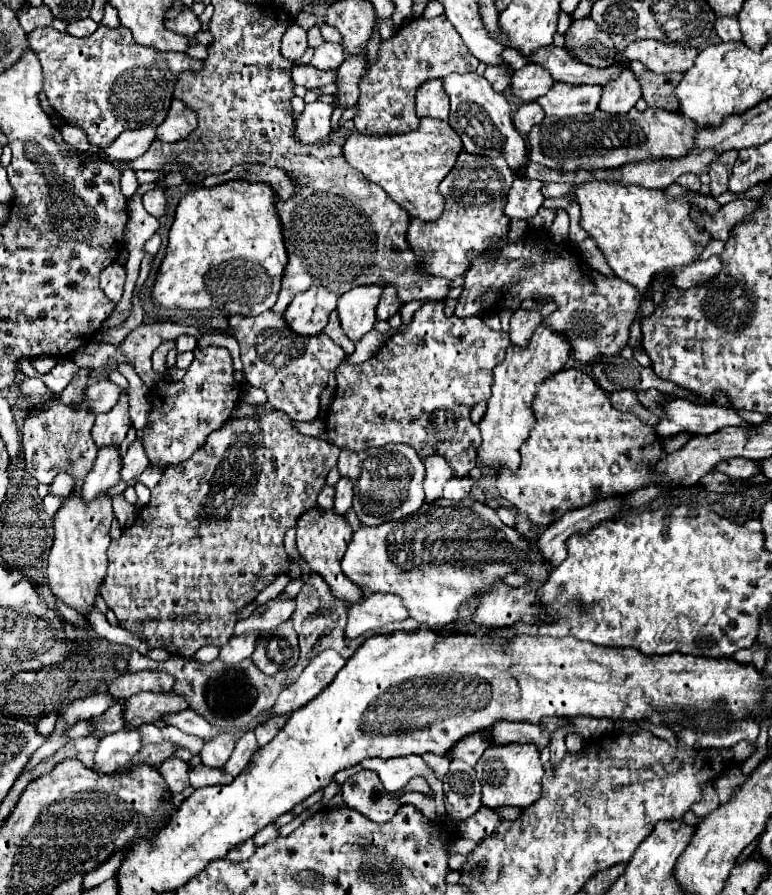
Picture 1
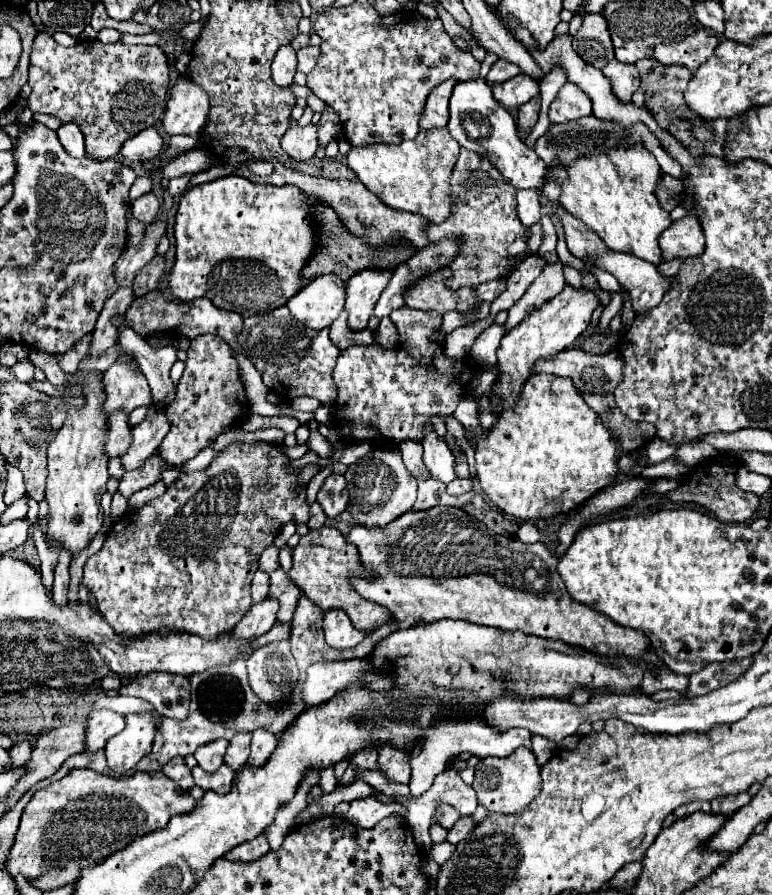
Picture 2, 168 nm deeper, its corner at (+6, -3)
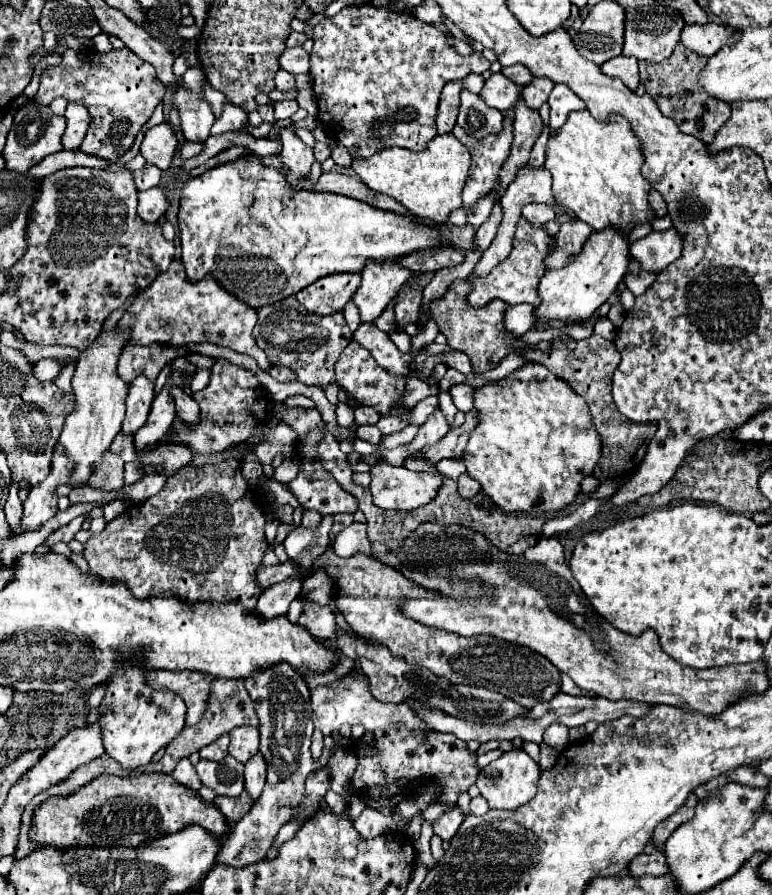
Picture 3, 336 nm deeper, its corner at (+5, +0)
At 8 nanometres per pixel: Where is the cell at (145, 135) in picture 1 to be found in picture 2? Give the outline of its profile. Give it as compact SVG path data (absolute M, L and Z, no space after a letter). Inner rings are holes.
M146 128L134 138L126 140L122 146L122 156L132 162L156 160L164 152L164 138L158 134L156 128Z

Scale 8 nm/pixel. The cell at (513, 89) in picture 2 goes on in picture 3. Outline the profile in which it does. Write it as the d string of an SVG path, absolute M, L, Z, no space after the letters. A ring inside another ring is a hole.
M493 73L487 81L485 87L481 89L481 97L489 107L495 107L499 111L513 109L521 97L523 87L515 85L511 79L507 79L503 73Z

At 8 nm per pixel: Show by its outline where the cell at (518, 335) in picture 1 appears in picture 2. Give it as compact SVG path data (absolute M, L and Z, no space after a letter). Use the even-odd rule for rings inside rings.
M562 262L546 264L542 274L528 286L524 296L508 310L508 320L504 324L506 330L520 324L522 318L526 318L536 306L540 306L546 300L550 300L552 296L556 296L564 288L564 284L566 284L564 282L564 264Z

